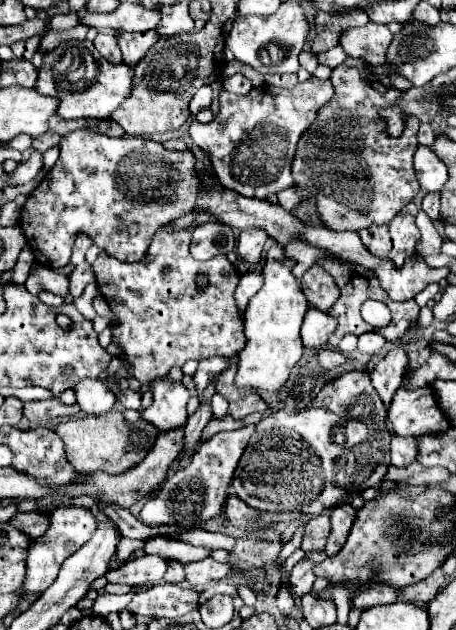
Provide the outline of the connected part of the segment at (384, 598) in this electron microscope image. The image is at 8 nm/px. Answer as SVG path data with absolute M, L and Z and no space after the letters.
M373 584L371 588L367 588L359 596L355 596L351 600L351 604L357 606L357 608L371 608L371 606L377 606L377 604L391 604L391 602L399 600L399 594L401 594L399 588L393 588L393 586L387 586L387 584Z

